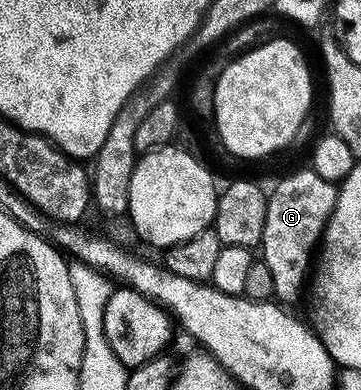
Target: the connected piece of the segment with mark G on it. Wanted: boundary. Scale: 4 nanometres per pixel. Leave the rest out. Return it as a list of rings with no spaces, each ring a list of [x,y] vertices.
[[[303,167],[296,173],[281,178],[276,183],[275,190],[270,190],[261,242],[261,260],[268,265],[269,272],[273,275],[274,296],[284,306],[291,307],[302,293],[304,296],[309,270],[313,265],[313,254],[320,244],[338,195],[336,182],[321,179],[321,175],[317,175],[310,167]]]

